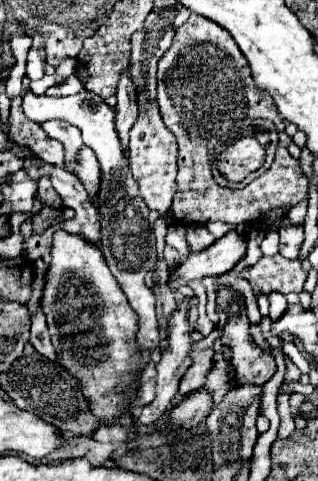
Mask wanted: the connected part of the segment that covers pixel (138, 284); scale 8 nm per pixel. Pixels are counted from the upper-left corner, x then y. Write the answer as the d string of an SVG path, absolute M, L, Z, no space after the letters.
M82 89L72 97L48 97L48 95L34 95L32 91L26 91L22 95L22 111L30 121L38 125L52 119L76 125L82 131L84 145L88 145L96 153L102 169L102 183L98 193L102 255L114 279L118 281L124 295L128 297L132 309L138 313L136 341L140 349L152 351L160 341L160 329L158 329L158 319L154 309L154 293L144 283L144 277L156 263L156 243L154 243L152 227L148 223L148 207L138 195L138 185L130 175L128 159L124 157L124 149L118 141L118 133L114 131L114 111L88 89Z

